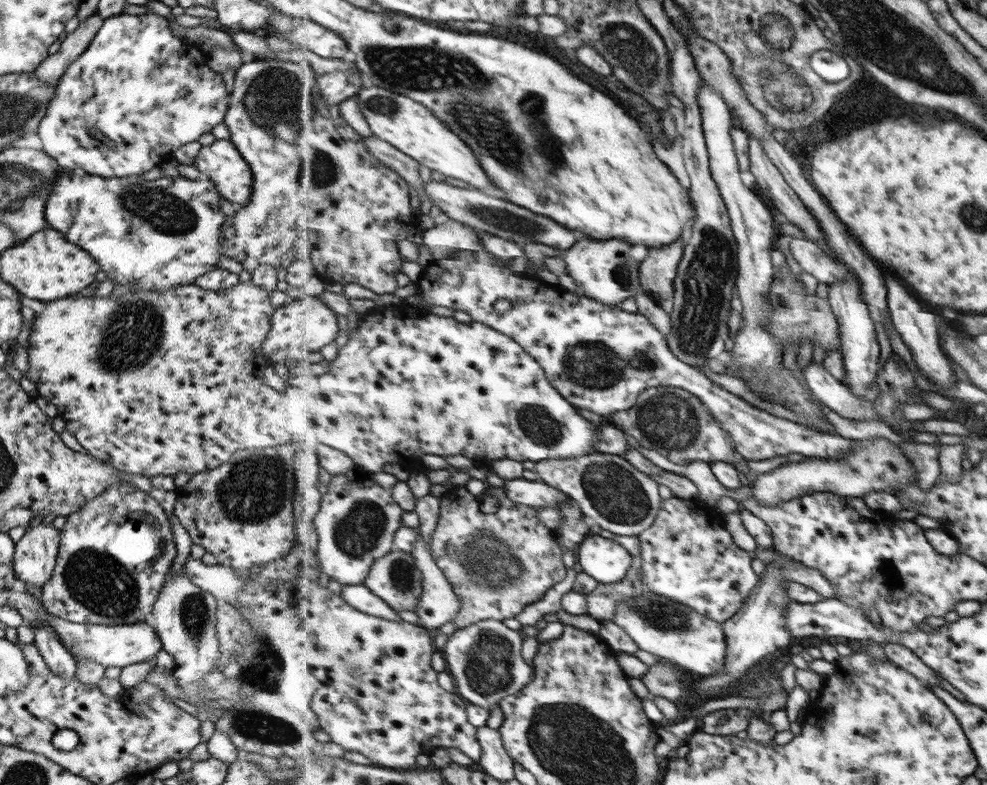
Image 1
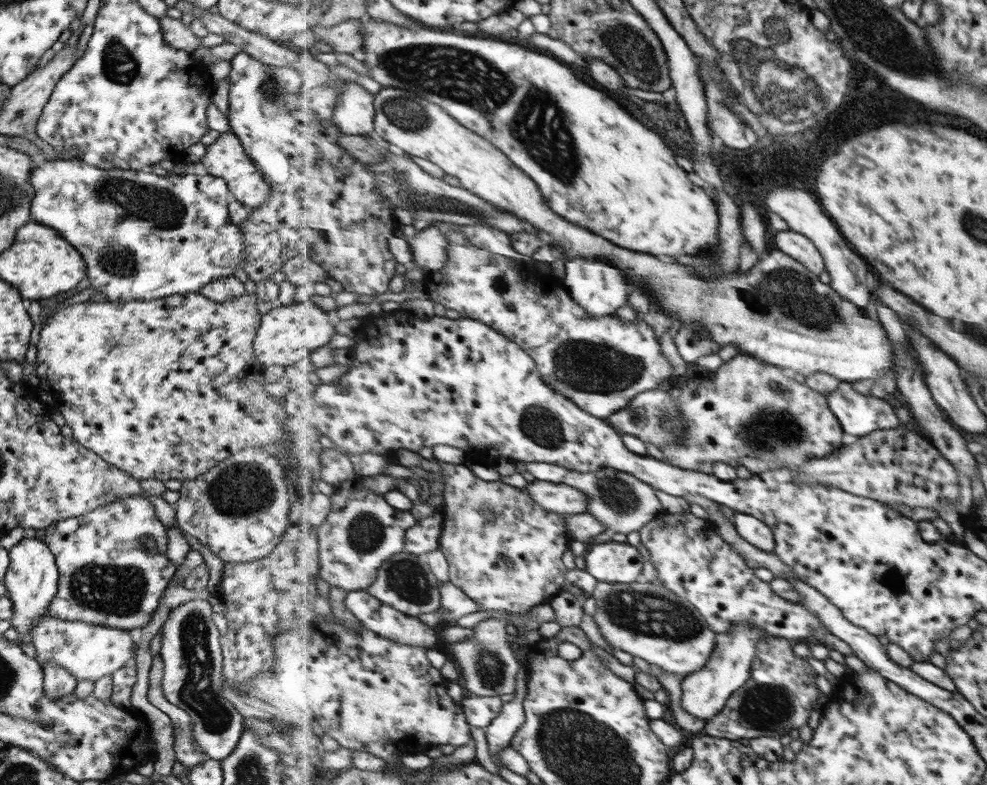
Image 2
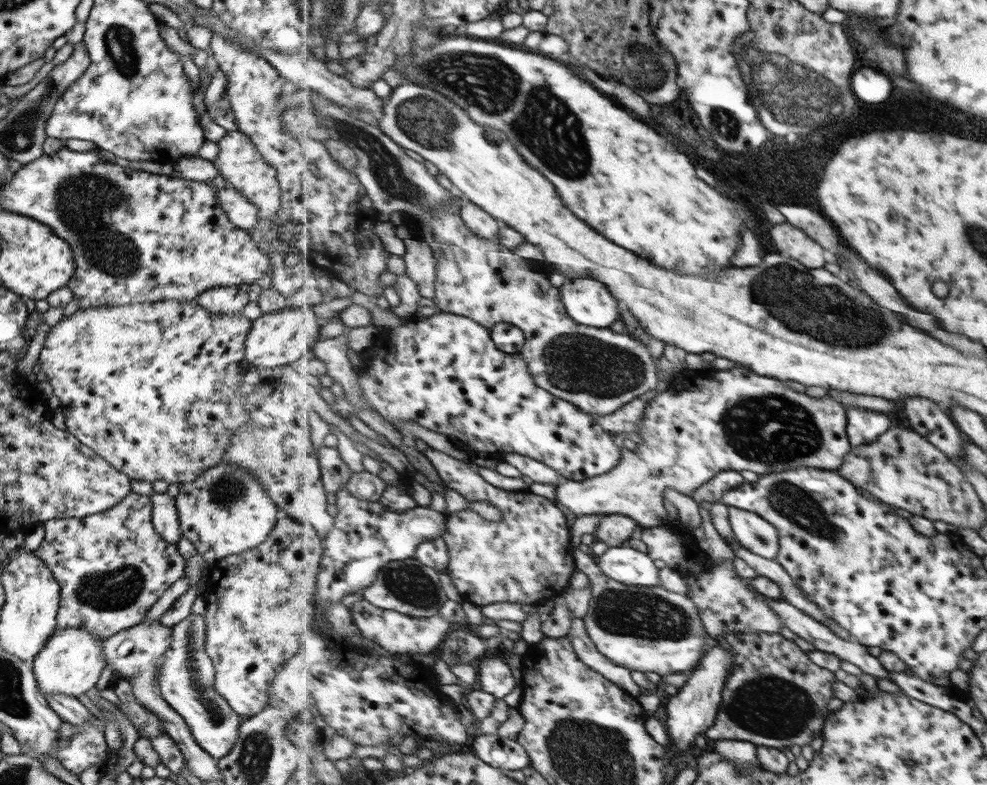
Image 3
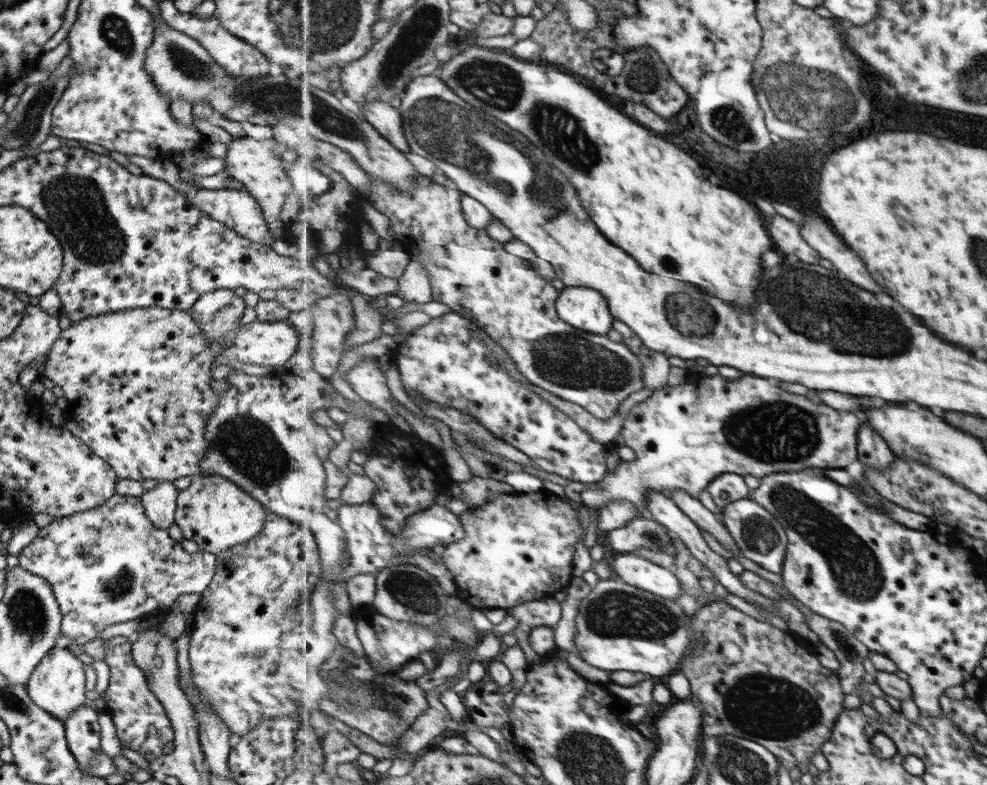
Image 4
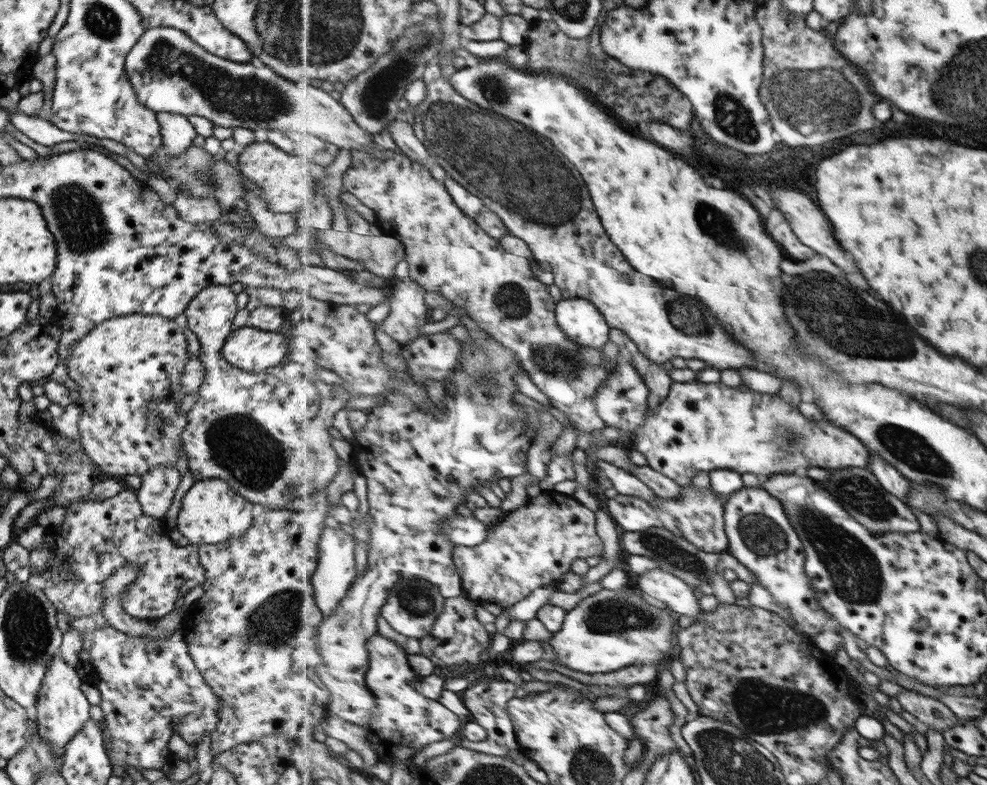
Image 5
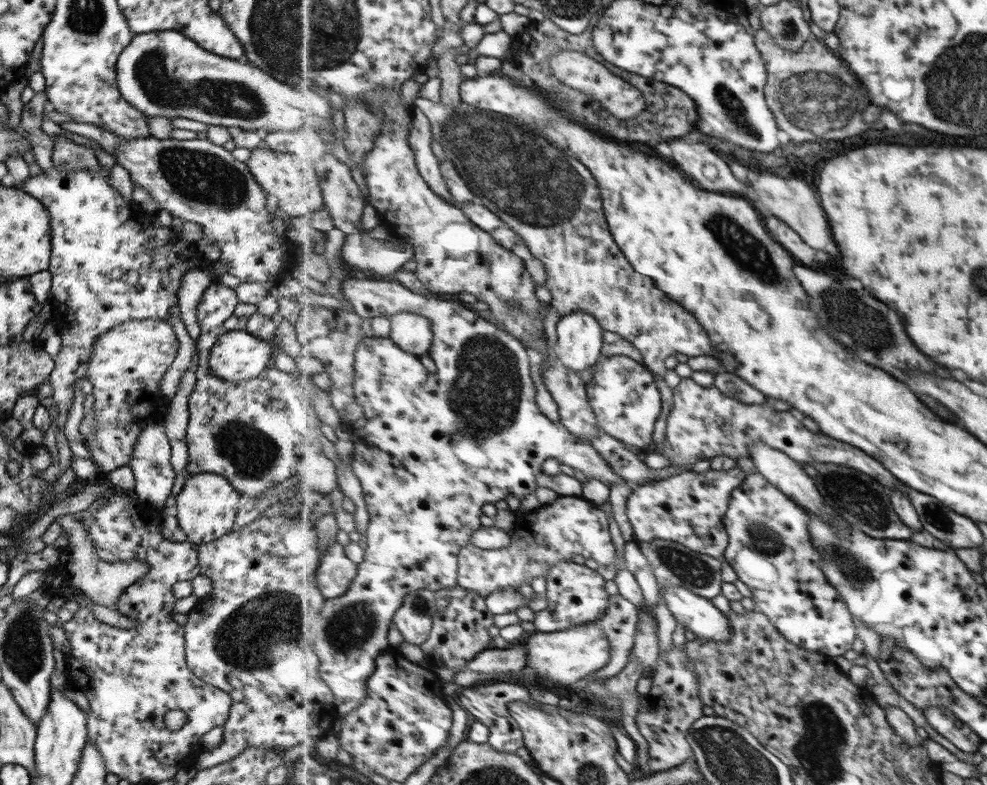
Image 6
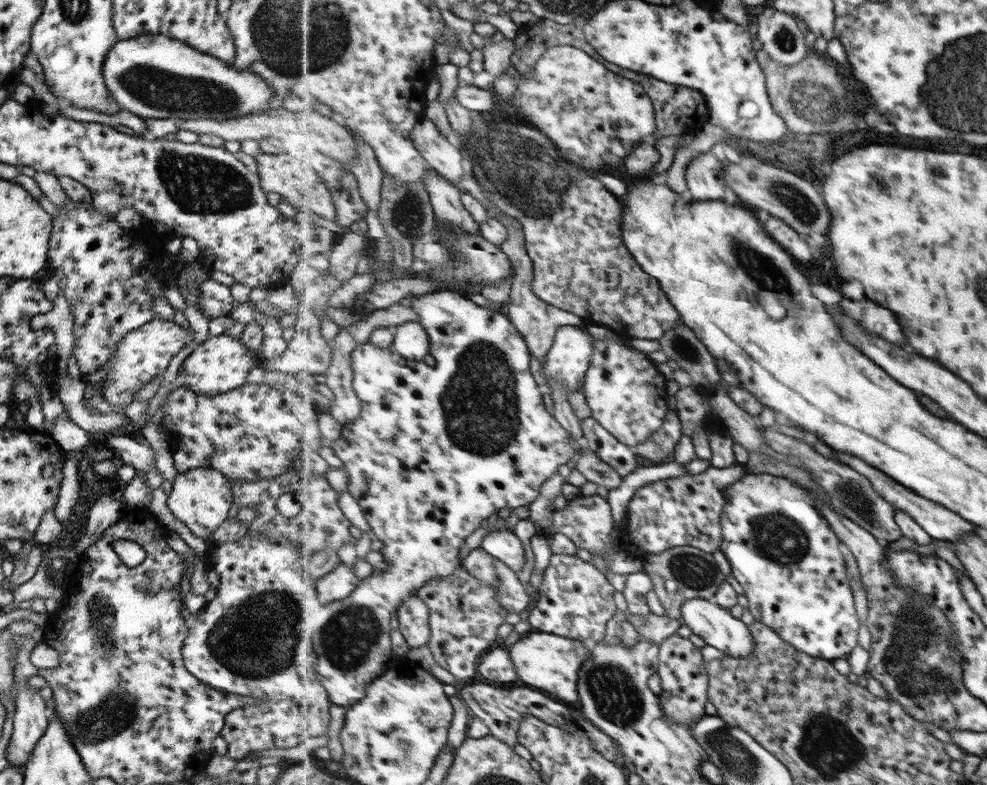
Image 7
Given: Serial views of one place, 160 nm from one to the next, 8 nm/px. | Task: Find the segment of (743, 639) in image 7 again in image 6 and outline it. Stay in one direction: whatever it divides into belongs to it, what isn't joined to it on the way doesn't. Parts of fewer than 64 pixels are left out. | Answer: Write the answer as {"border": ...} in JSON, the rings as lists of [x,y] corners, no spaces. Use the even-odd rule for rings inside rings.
{"border":[[[664,586],[661,594],[679,623],[691,630],[696,637],[715,643],[725,643],[731,638],[730,618],[711,599],[682,586]]]}

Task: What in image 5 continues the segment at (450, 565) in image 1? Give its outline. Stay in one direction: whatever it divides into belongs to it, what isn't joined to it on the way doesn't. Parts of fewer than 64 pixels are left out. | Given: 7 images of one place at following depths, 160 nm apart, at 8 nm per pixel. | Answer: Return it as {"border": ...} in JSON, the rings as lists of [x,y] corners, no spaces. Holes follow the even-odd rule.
{"border":[[[553,491],[542,492],[517,510],[506,513],[499,524],[491,524],[488,539],[480,546],[456,545],[453,556],[469,599],[479,604],[493,603],[506,608],[527,598],[535,588],[559,584],[563,575],[572,570],[575,559],[602,557],[604,550],[605,543],[598,533],[596,512],[583,506],[573,495]]]}

